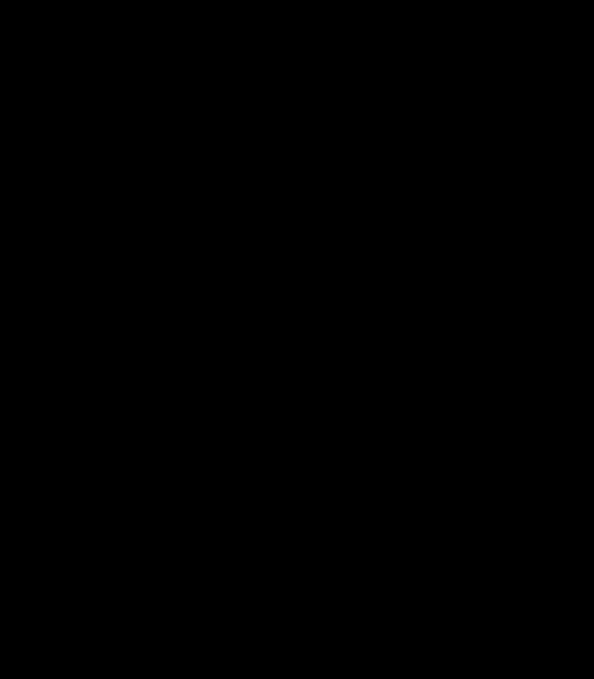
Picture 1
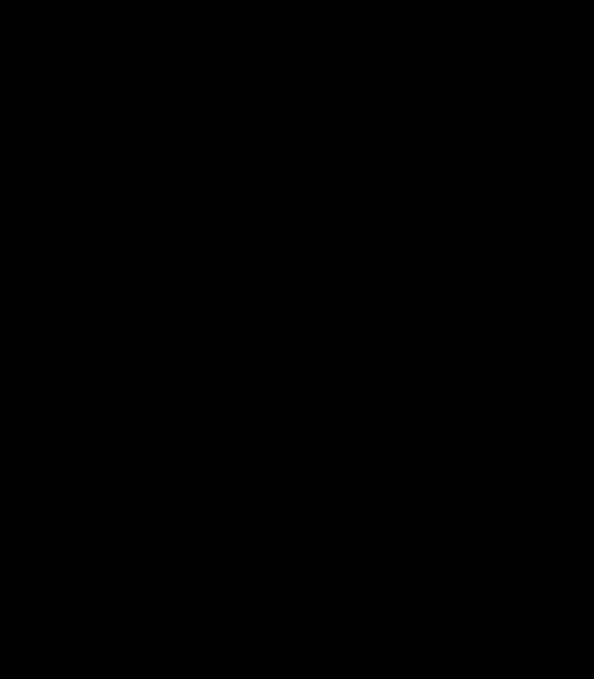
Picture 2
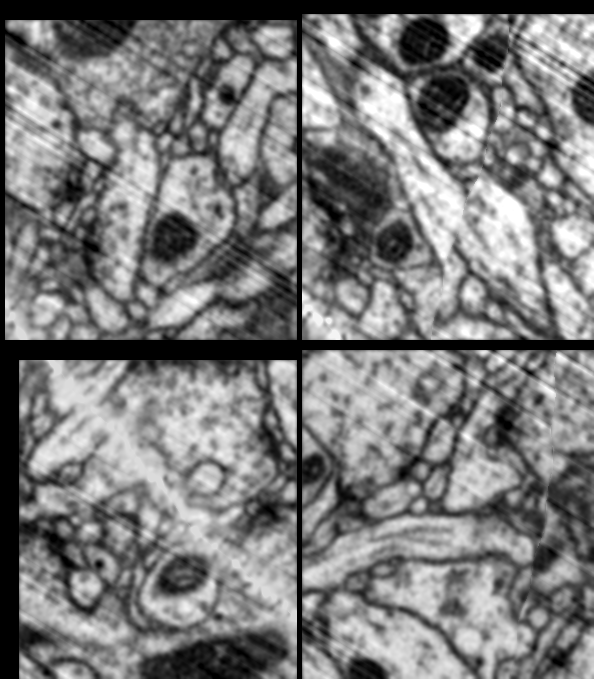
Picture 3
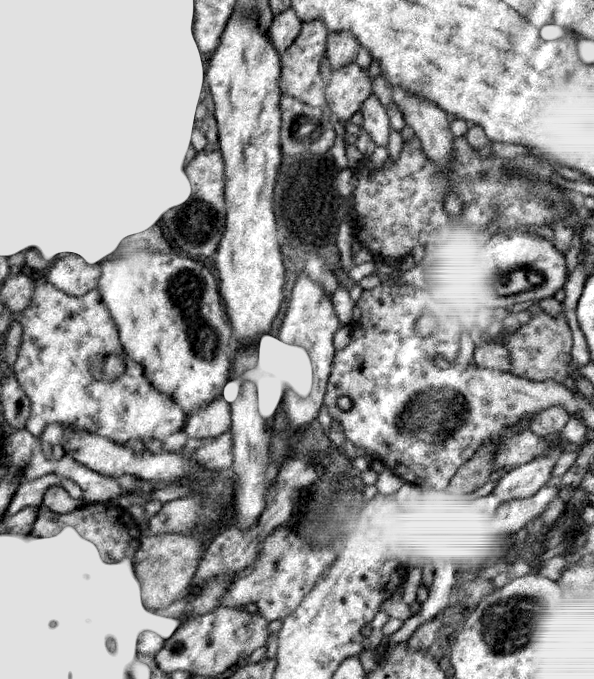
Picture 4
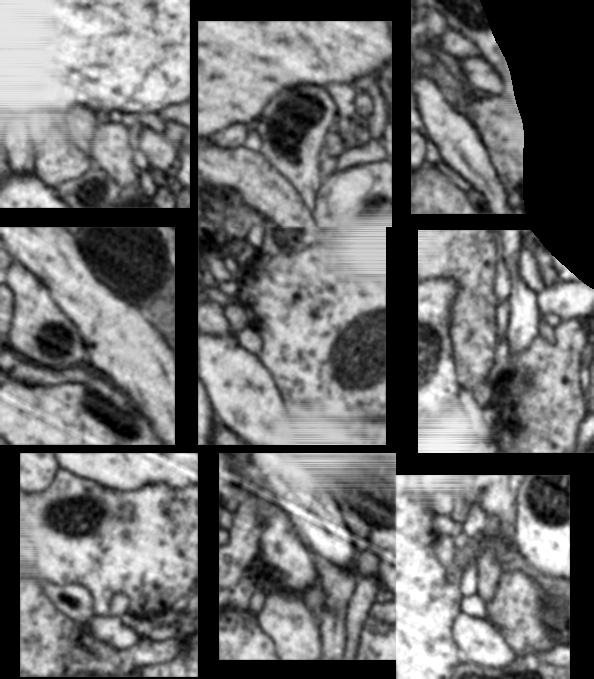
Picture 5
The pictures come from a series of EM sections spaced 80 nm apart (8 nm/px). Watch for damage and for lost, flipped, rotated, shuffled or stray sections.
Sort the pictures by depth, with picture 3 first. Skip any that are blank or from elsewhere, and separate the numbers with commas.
3, 4, 5

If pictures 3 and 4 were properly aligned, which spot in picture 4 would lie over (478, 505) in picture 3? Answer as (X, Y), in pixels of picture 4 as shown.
(30, 443)

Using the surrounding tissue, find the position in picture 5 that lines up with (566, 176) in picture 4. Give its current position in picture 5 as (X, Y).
(335, 101)

